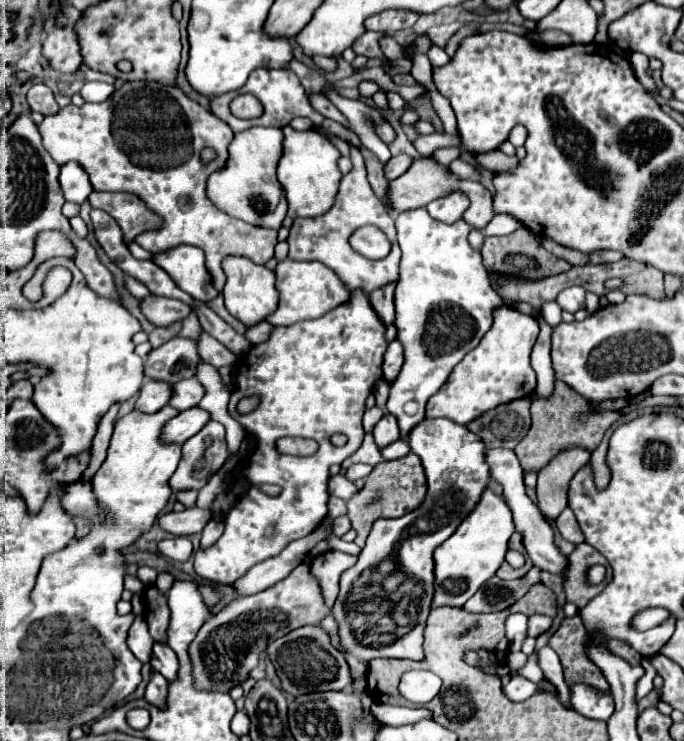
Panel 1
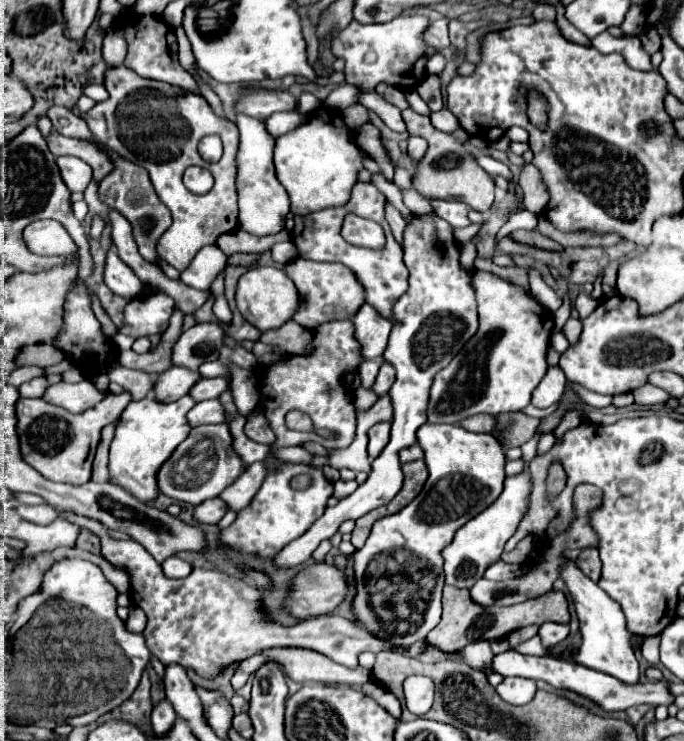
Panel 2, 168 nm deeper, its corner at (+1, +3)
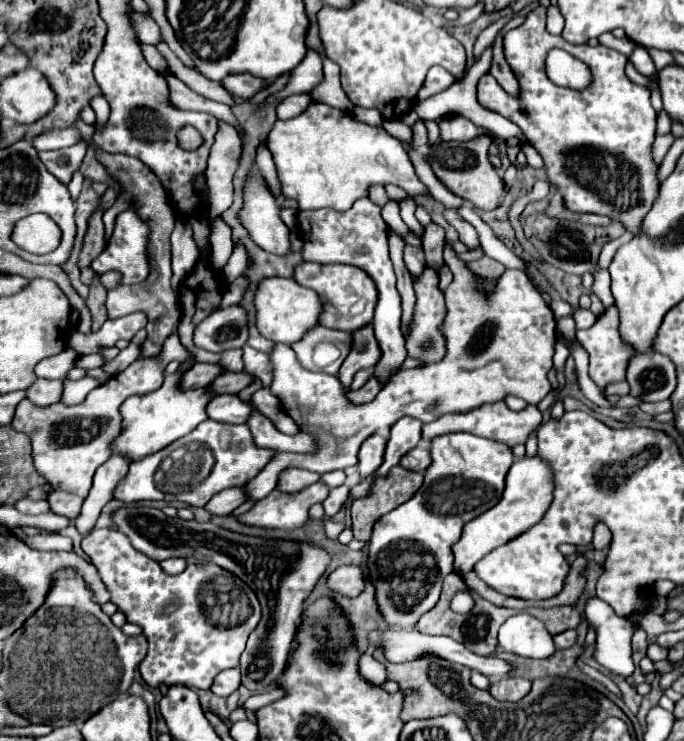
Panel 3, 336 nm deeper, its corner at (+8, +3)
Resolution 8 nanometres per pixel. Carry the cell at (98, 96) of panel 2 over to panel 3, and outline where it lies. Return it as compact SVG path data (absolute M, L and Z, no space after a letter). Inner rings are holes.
M103 95L93 97L91 107L93 107L93 111L97 113L97 121L99 121L99 123L105 123L105 121L107 121L107 115L109 115L109 103L105 101L105 97L103 97Z

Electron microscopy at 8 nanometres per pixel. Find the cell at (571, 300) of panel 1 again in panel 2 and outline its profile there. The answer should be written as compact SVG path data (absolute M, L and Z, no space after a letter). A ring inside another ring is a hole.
M580 293L580 295L576 297L576 301L574 301L574 307L576 307L576 311L580 313L580 319L586 319L586 317L598 307L598 301L592 299L592 297L588 297L586 293Z

